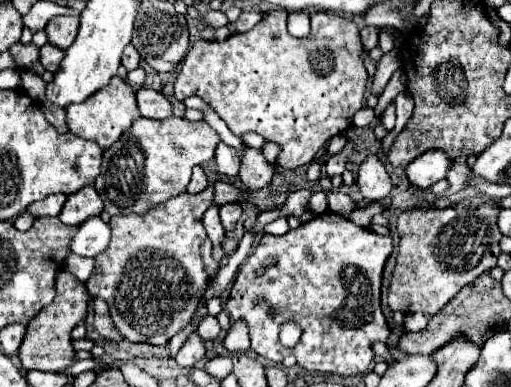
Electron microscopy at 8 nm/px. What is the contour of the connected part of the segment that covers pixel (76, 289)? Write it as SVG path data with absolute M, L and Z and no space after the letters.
M60 271L56 277L56 299L44 307L26 327L26 335L18 350L23 367L26 369L40 369L40 371L60 371L74 363L74 349L70 331L76 323L82 323L88 313L88 291L82 281L78 281L72 273Z

